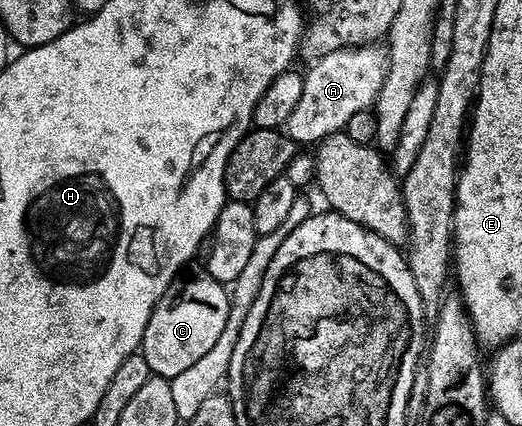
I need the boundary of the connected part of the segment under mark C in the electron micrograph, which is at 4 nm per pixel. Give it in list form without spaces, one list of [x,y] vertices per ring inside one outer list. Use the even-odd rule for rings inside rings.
[[[203,269],[196,275],[186,275],[176,278],[159,298],[149,317],[149,325],[145,325],[141,353],[145,361],[149,361],[152,376],[160,379],[171,380],[194,365],[215,344],[217,337],[221,337],[221,329],[225,329],[229,317],[231,297],[224,284]]]

